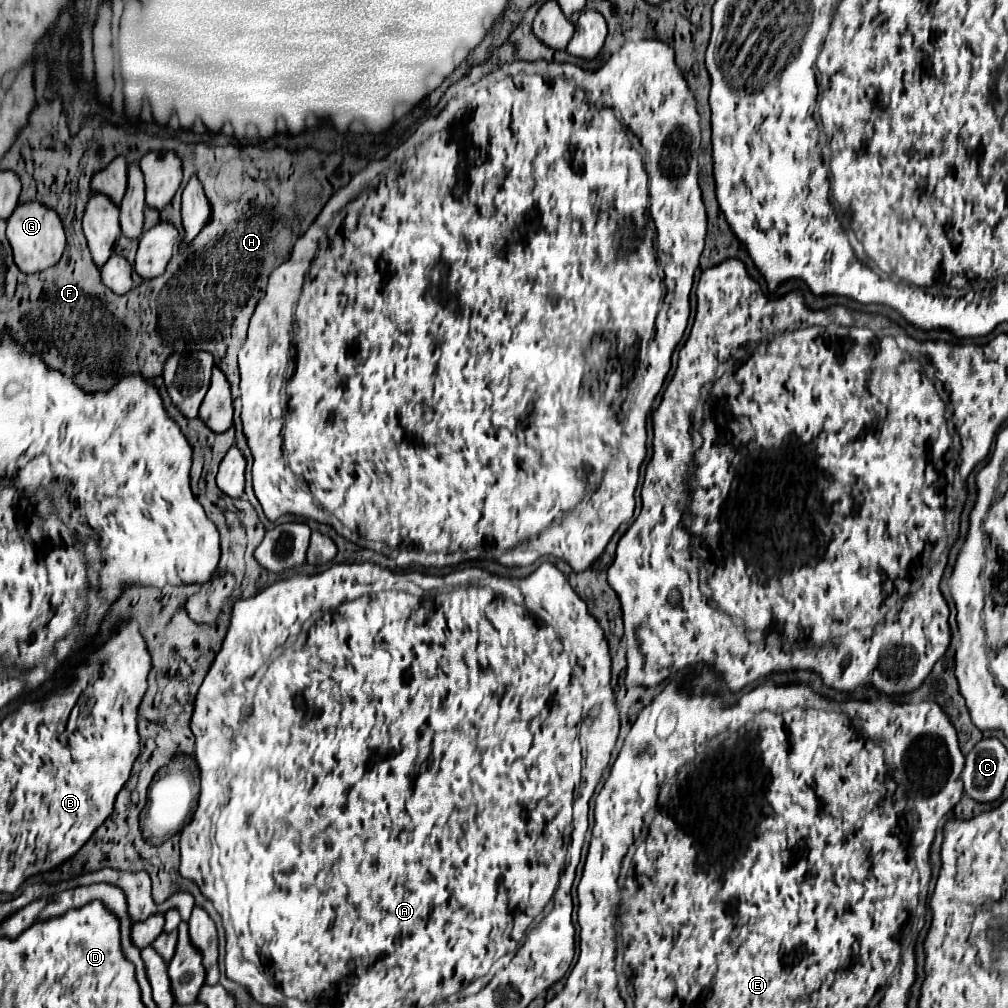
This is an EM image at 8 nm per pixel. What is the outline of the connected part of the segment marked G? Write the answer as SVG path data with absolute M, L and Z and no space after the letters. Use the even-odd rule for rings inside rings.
M38 201L22 203L14 209L14 213L8 217L6 237L12 245L16 265L20 267L20 271L26 273L38 273L52 267L60 259L60 251L64 251L66 247L66 231L60 215Z

